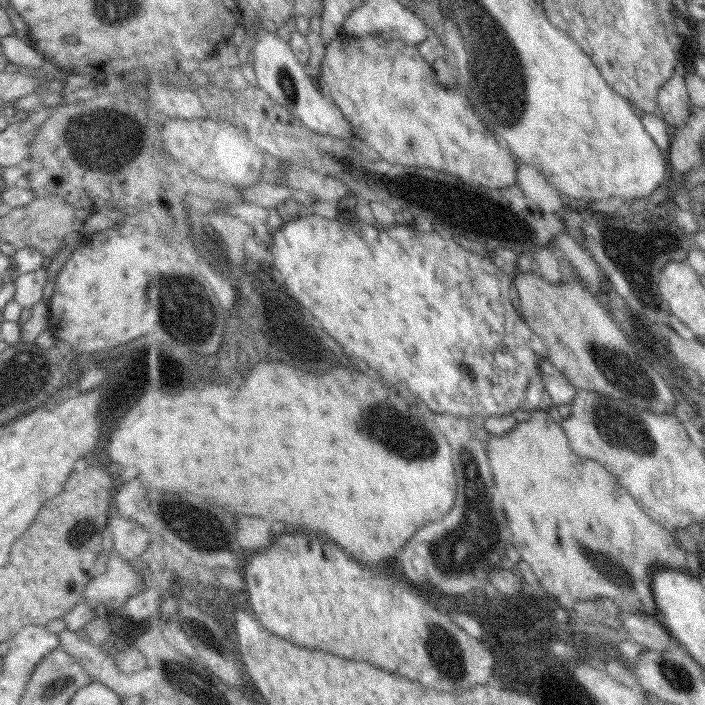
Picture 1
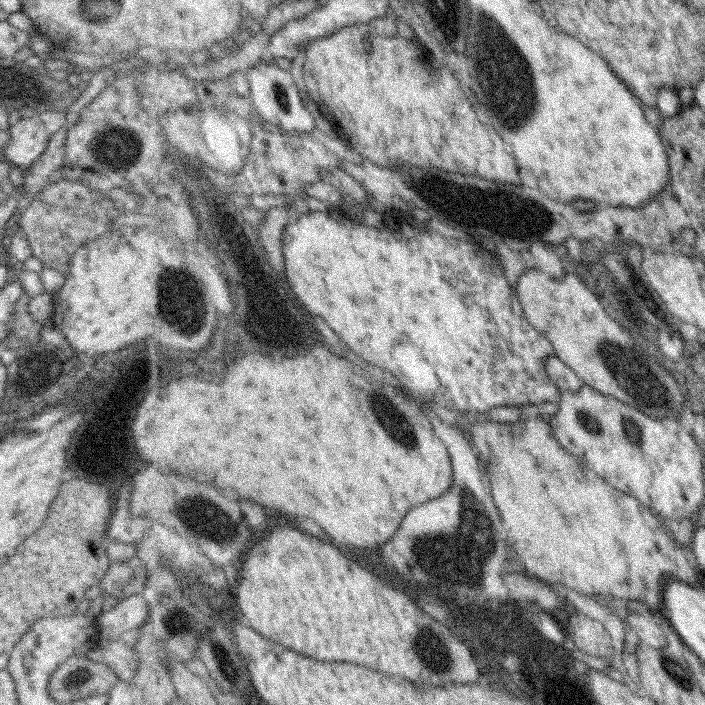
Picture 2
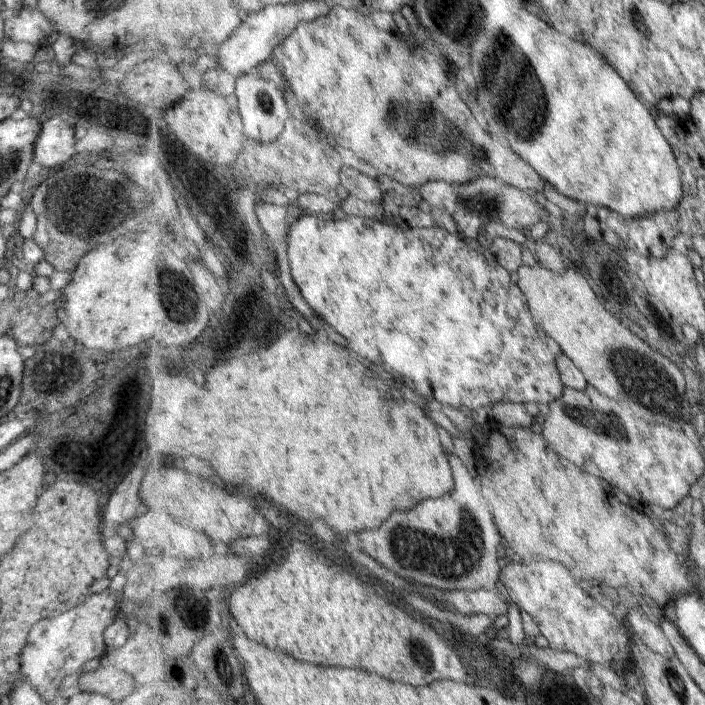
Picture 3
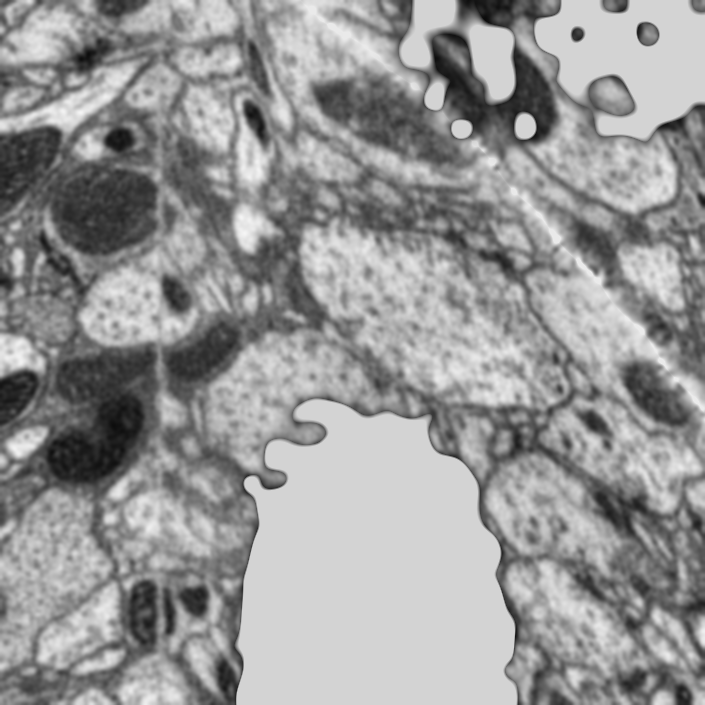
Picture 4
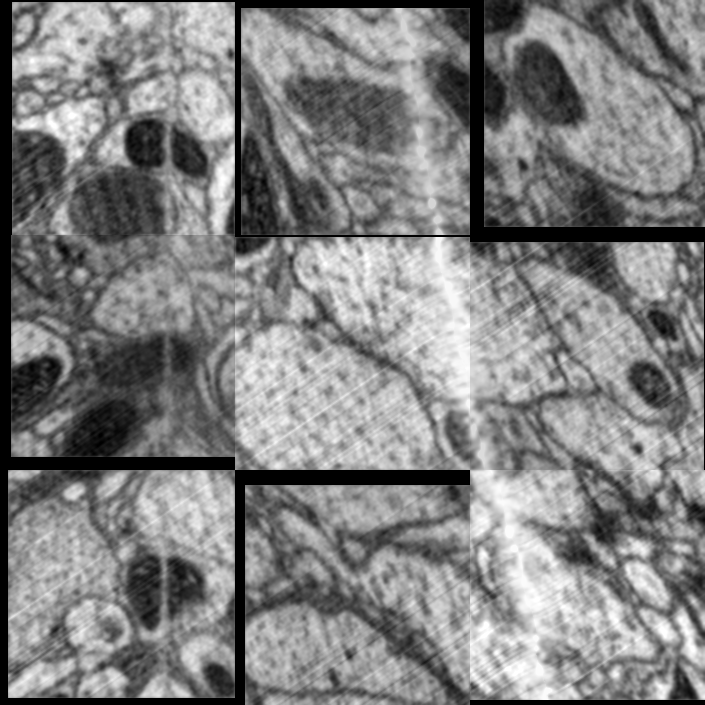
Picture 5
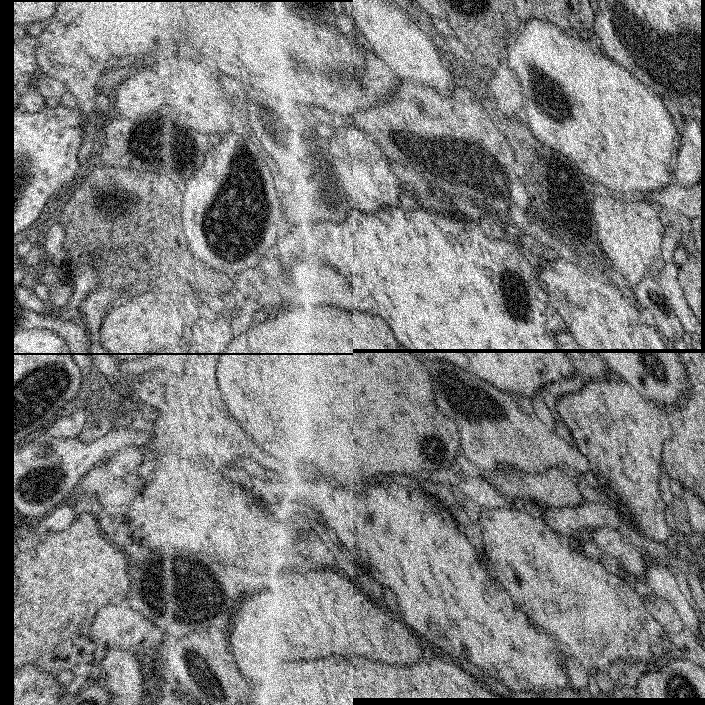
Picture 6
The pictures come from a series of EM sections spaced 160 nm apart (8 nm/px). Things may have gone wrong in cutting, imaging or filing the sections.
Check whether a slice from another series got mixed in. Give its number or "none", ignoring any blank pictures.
none

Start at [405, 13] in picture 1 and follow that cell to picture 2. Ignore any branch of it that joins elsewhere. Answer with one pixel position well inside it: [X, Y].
[344, 10]

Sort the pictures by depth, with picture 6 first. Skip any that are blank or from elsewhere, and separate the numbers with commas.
6, 5, 4, 3, 2, 1

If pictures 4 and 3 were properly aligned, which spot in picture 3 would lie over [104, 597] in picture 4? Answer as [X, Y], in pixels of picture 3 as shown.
[98, 591]

